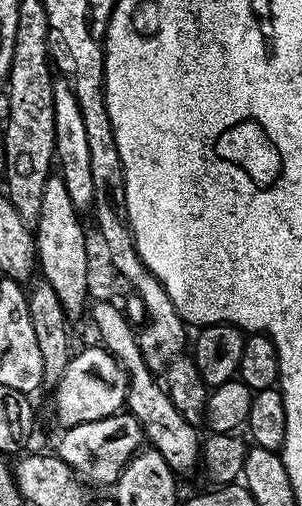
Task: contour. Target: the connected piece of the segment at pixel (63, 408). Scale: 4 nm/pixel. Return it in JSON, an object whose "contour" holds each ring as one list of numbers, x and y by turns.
{"contour":[[101,346,75,351,70,357,67,370,58,384,53,385,54,416,59,429,80,426,84,422,96,422,100,418,115,416,123,411,126,402,126,369,111,352]]}

